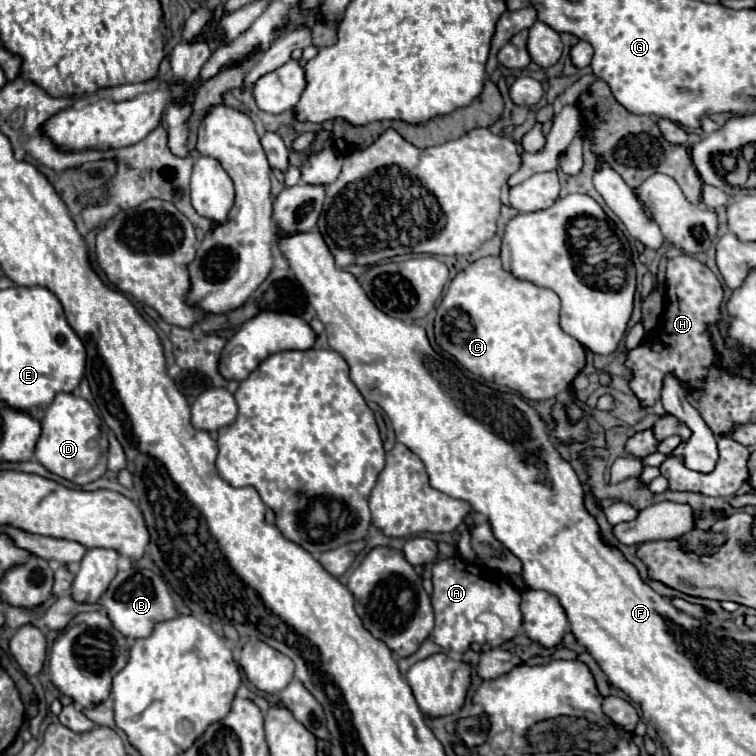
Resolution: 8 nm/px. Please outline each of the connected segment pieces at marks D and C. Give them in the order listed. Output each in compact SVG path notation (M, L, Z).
M58 394L46 408L42 420L42 436L36 444L36 460L52 474L70 480L72 484L84 486L104 476L108 470L108 438L100 430L100 418L94 408L78 394Z
M500 256L472 262L450 282L436 308L434 336L457 364L488 382L508 386L526 400L546 400L568 390L586 364L582 344L560 328L556 292L520 280L502 268Z

